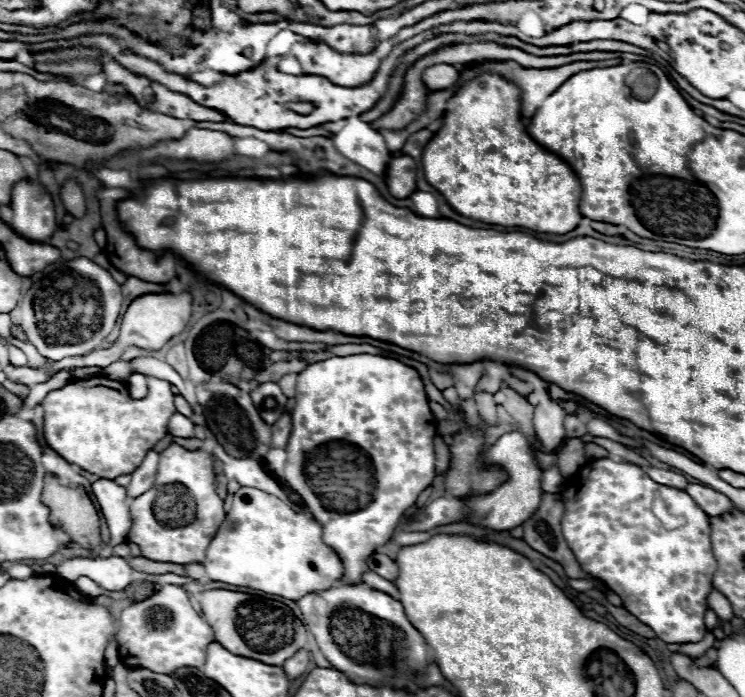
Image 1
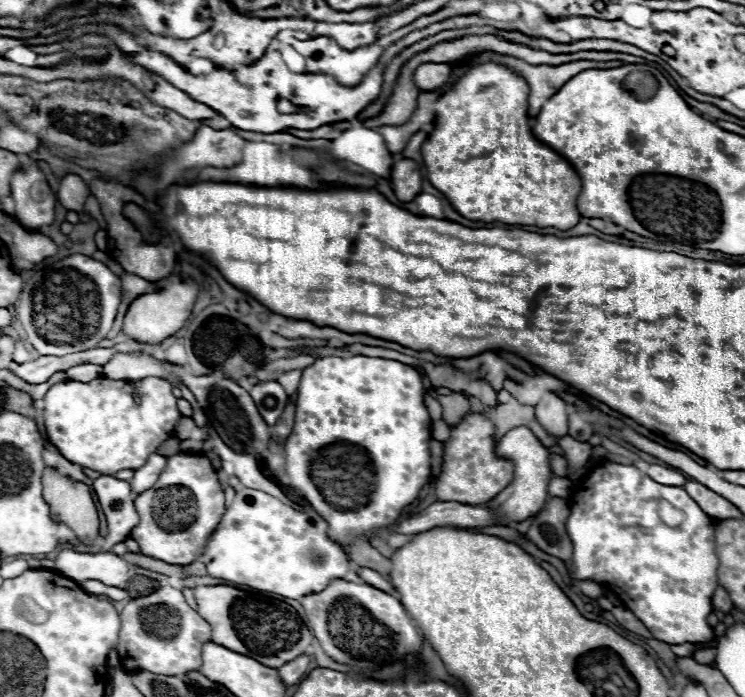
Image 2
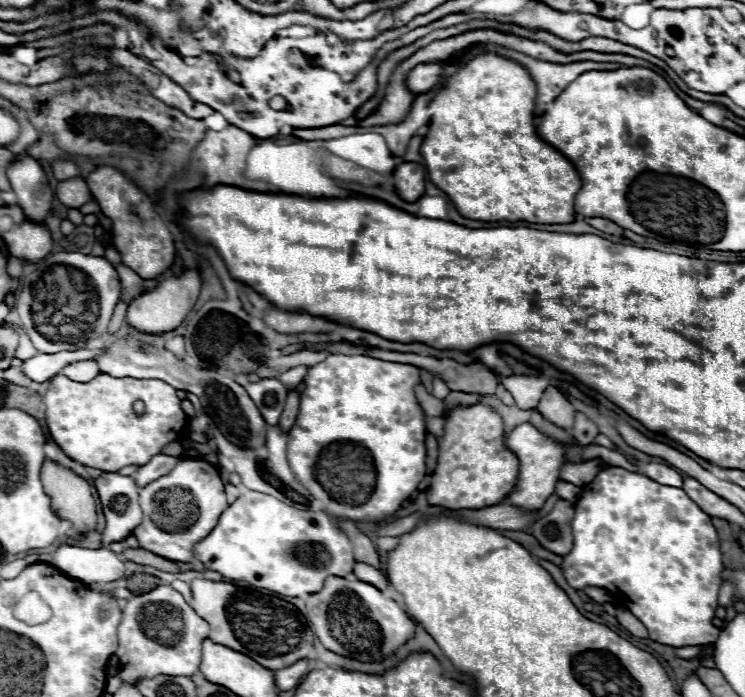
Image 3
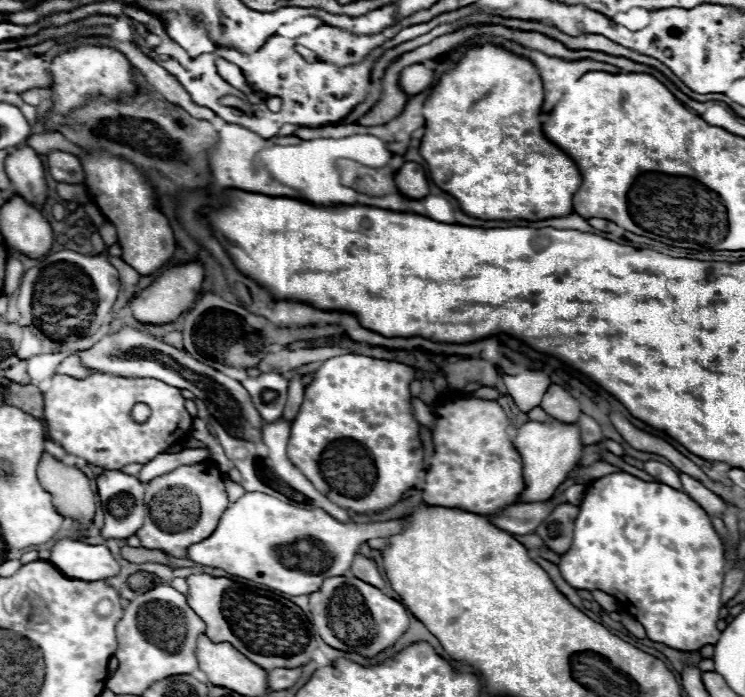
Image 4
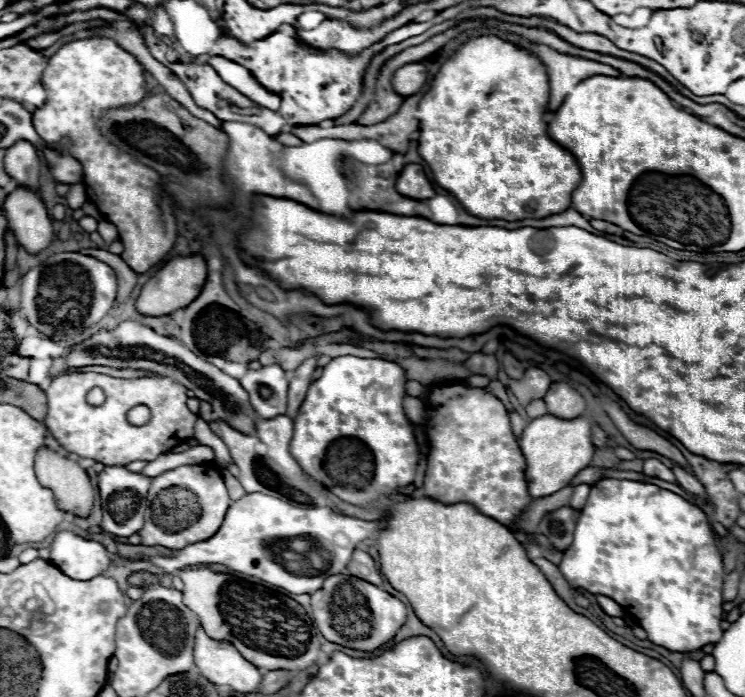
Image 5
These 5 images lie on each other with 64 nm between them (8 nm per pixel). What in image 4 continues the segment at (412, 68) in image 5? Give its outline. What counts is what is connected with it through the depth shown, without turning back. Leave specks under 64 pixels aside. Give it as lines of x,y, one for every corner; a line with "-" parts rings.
414,64
402,70
400,74
400,88
406,94
420,94
422,90
430,88
434,84
434,70
426,68
424,64

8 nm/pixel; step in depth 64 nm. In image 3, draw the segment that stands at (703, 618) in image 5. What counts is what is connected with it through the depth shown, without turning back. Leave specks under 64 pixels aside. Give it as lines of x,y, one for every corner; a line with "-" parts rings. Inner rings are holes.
606,466
592,482
582,486
574,510
576,512
570,522
574,548
562,562
562,572
572,588
606,588
624,602
624,606
648,628
650,638
656,642
676,648
716,642
720,630
712,624
712,618
718,608
716,598
722,584
720,540
712,518
704,514
682,488
658,484
644,474
618,466
-
670,508
678,512
676,518
670,516

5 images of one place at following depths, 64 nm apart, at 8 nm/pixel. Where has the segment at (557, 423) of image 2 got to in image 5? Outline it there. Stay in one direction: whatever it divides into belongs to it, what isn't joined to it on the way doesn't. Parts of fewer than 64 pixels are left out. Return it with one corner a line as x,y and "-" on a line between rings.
554,382
544,396
544,402
546,402
548,414
558,416
562,420
574,420
582,416
586,408
584,398
564,382

